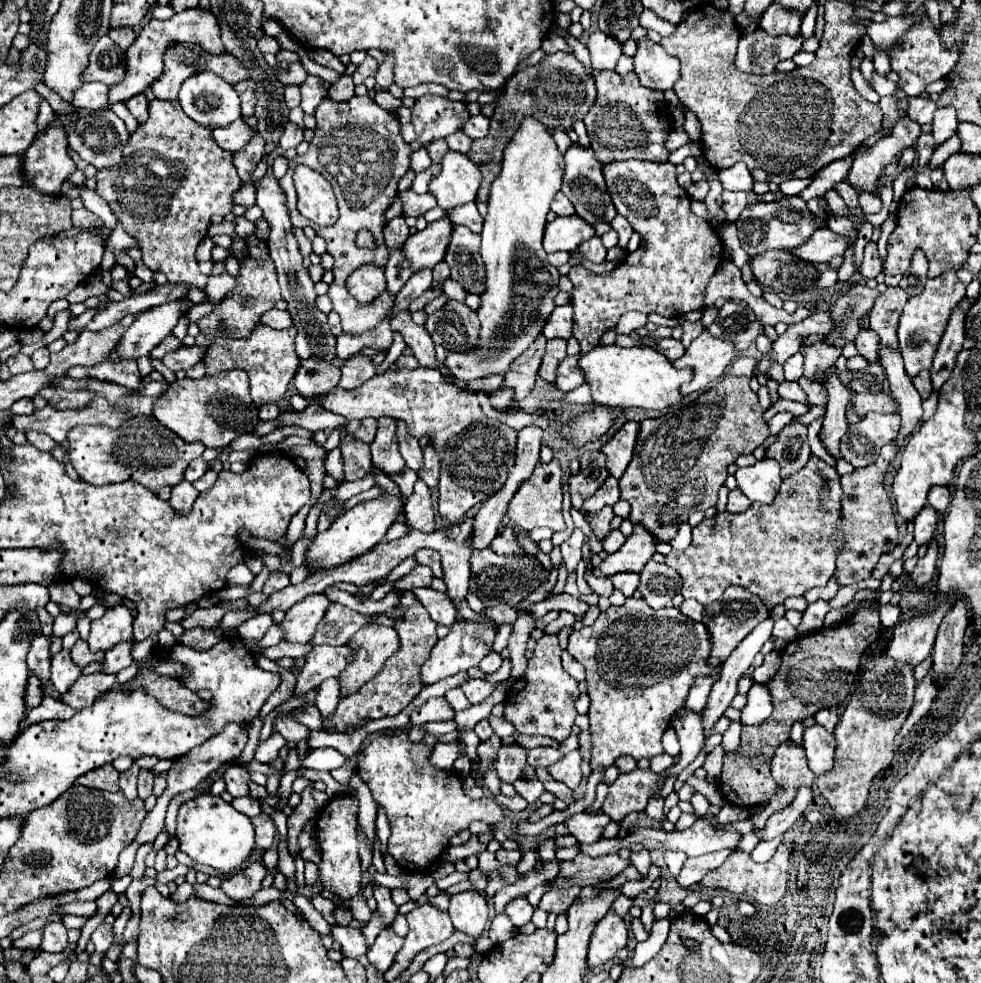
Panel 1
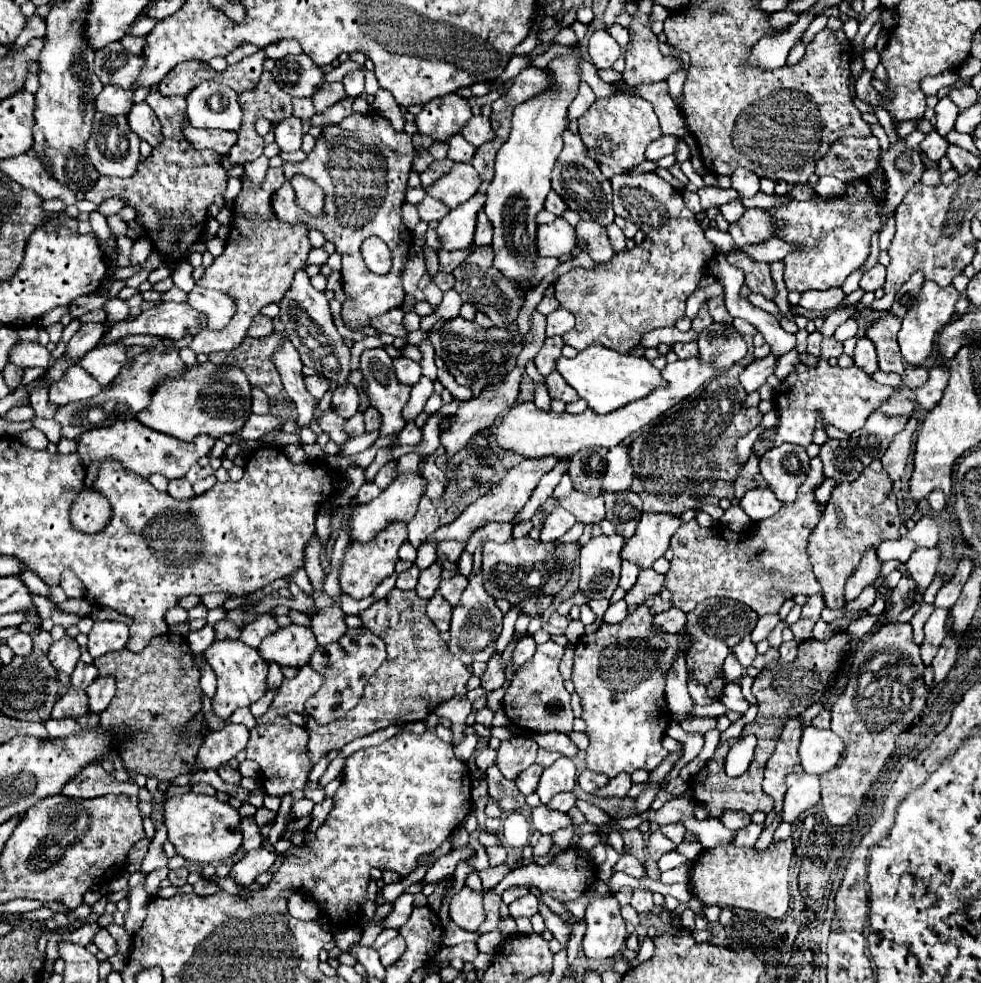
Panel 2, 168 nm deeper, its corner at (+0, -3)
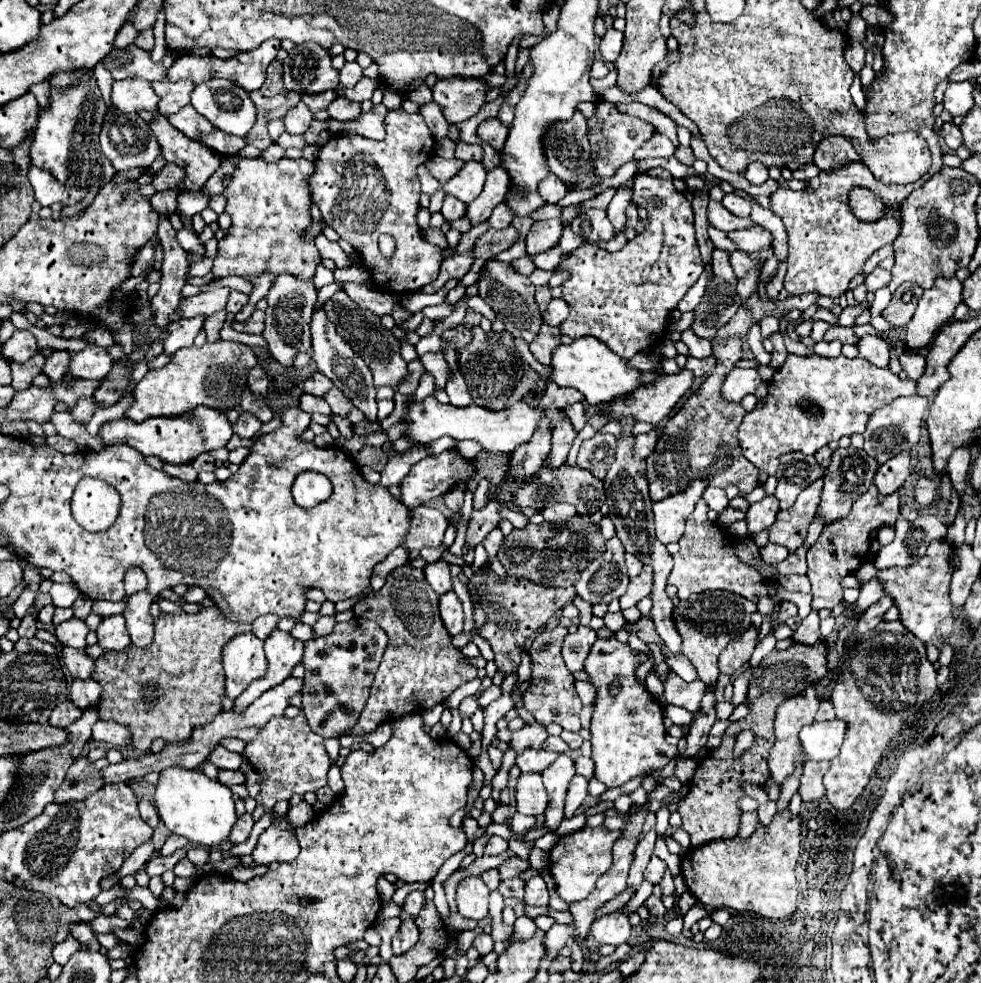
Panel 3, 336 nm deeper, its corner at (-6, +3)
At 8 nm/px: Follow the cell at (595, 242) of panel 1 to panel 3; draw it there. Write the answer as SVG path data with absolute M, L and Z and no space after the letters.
M585 209L579 217L573 219L571 229L575 235L579 235L587 243L613 239L613 227L607 219L605 209Z

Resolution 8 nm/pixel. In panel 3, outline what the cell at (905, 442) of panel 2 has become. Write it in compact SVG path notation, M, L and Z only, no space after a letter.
M901 453L901 457L893 457L887 463L883 463L875 475L875 487L879 491L877 497L887 497L901 489L909 475L909 453Z

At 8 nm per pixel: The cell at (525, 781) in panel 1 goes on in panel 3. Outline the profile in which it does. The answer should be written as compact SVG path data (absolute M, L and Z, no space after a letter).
M525 749L525 753L521 753L517 757L517 767L523 773L541 773L547 765L551 765L559 755L545 751L545 749Z

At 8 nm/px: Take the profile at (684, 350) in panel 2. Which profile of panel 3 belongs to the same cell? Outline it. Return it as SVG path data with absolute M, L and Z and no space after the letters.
M687 329L687 331L683 333L681 341L689 347L689 353L691 353L693 357L697 357L697 359L705 359L705 357L711 355L711 343L705 341L705 339L701 339L701 337L697 337L691 329Z

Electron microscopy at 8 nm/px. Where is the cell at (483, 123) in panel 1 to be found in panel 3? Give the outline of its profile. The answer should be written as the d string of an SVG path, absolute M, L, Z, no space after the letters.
M485 119L477 129L477 135L497 151L503 149L507 133L509 133L509 129L505 125L501 125L501 121L497 121L497 119Z

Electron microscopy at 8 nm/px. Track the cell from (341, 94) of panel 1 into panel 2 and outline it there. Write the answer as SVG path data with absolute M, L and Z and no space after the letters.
M351 97L341 99L339 103L335 103L333 107L329 107L327 111L323 111L323 115L311 117L311 119L309 119L311 125L315 125L315 127L323 127L323 123L331 123L331 125L339 123L343 117L347 117L347 115L353 113L353 101L355 101L355 99L351 99Z

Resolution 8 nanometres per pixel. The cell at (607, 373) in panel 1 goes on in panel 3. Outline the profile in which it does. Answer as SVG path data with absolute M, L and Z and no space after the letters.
M595 337L575 339L571 345L559 345L551 355L551 375L549 381L559 387L573 387L581 391L589 405L599 405L613 401L625 393L631 393L639 387L639 371L631 369L625 359L615 355L603 341Z

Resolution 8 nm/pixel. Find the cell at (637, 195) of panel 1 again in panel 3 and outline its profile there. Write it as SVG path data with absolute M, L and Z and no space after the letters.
M649 169L635 177L633 187L633 203L639 203L647 209L647 227L643 233L637 234L624 247L607 253L597 245L579 245L567 261L561 263L563 269L571 271L571 277L563 283L563 299L569 303L569 317L559 325L563 335L573 339L591 335L603 341L613 353L623 359L631 359L635 353L641 353L653 345L659 345L667 331L669 313L677 307L681 297L695 285L699 275L703 273L703 259L699 255L695 227L693 227L693 211L687 197L673 187L673 177L667 169Z

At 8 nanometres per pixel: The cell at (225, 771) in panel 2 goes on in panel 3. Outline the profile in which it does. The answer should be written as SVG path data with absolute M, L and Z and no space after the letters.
M215 747L213 751L211 751L211 755L209 755L209 761L213 763L213 765L217 765L219 769L239 769L239 765L241 765L241 755L239 753L233 753L233 751L227 751L225 747Z

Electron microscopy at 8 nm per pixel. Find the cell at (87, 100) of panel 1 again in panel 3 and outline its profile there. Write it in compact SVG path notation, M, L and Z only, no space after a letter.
M129 77L113 83L113 105L125 113L137 113L139 109L155 111L159 97L153 91L151 83L139 77Z

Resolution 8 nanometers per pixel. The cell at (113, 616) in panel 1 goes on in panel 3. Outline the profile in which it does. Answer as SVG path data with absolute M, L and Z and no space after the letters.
M123 615L103 619L97 629L97 637L99 637L99 645L107 651L123 651L131 645L131 637Z

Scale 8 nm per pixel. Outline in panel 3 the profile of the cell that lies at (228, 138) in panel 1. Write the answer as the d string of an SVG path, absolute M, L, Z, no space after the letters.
M185 105L179 113L167 115L167 119L177 131L181 131L183 135L187 135L191 139L195 139L201 133L213 131L213 125L209 125L209 121L205 121L191 105Z

